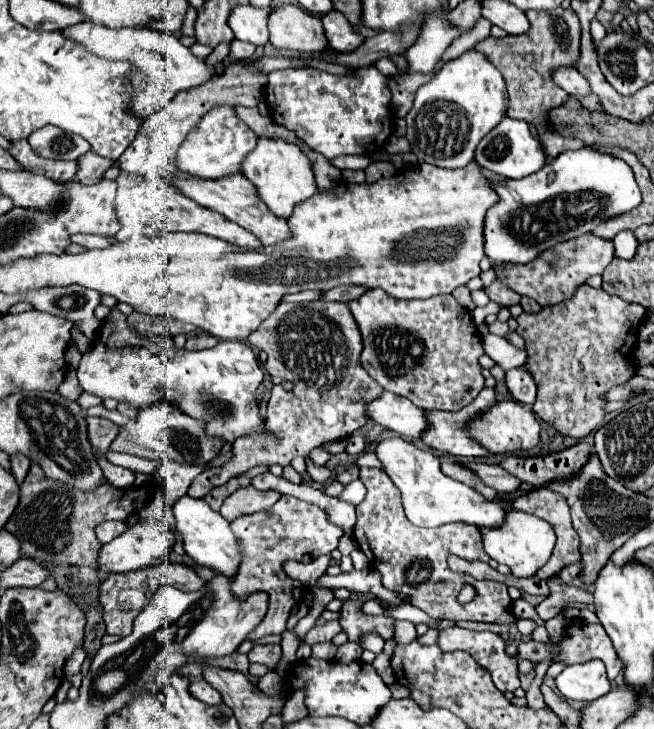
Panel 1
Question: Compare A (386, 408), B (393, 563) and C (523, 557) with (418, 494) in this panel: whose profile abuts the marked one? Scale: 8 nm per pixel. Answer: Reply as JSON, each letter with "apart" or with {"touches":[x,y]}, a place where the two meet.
{"A":{"touches":[403,437]},"B":{"touches":[405,511]},"C":{"touches":[496,526]}}

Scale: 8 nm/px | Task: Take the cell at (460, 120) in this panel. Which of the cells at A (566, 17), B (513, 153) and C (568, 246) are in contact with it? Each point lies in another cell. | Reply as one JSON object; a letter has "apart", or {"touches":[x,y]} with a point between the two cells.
{"A":{"touches":[500,73]},"B":{"touches":[485,135]},"C":"apart"}

